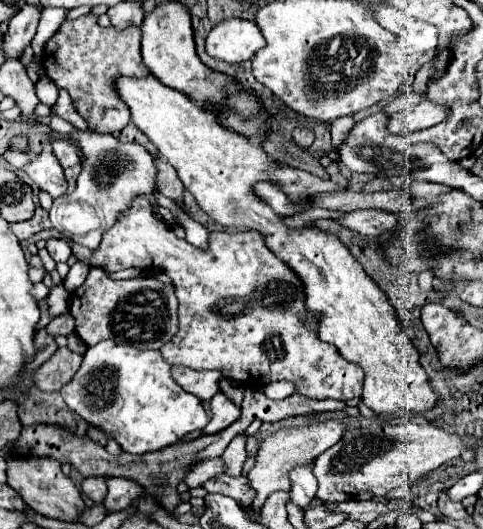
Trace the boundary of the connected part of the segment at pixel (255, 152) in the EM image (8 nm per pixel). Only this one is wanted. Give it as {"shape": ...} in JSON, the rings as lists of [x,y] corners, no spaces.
{"shape":[[[152,74],[144,78],[118,76],[114,80],[114,90],[128,106],[132,122],[152,140],[160,156],[176,168],[182,184],[194,194],[206,214],[226,228],[254,228],[262,232],[268,248],[302,278],[306,308],[322,314],[318,322],[318,338],[334,344],[344,360],[356,362],[364,368],[366,378],[362,402],[370,410],[380,416],[398,410],[424,414],[440,404],[440,396],[426,370],[420,366],[420,354],[404,334],[394,306],[352,258],[348,248],[336,236],[314,228],[286,228],[252,192],[254,182],[270,180],[278,182],[294,202],[302,202],[312,194],[340,190],[338,184],[298,168],[276,168],[260,146],[220,126],[212,112],[206,112],[178,90],[166,88]]]}

